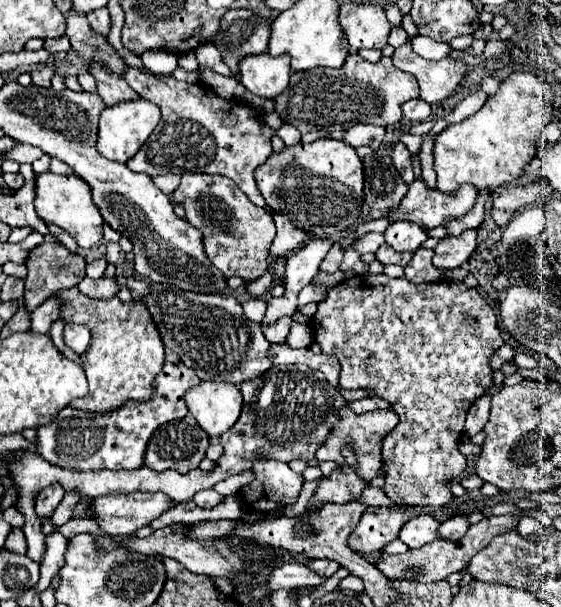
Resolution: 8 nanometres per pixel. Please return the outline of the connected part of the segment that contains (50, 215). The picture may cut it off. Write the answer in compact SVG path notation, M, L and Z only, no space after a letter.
M53 172L39 174L35 178L35 210L41 220L65 230L79 244L79 248L99 246L103 240L103 216L89 196L89 186L85 180L79 180L79 176L61 176Z

